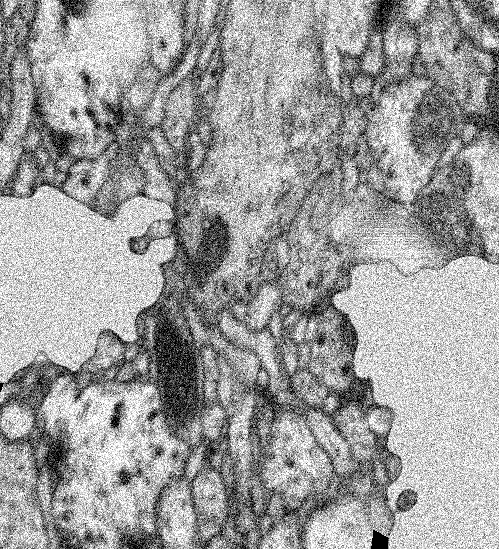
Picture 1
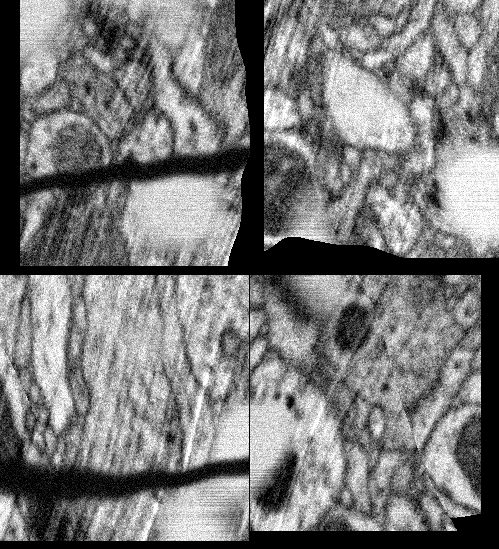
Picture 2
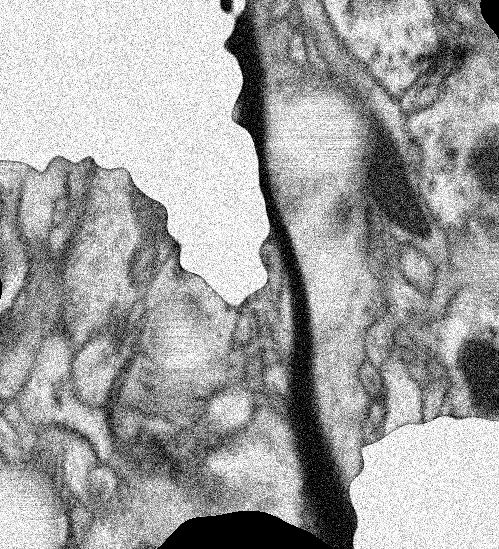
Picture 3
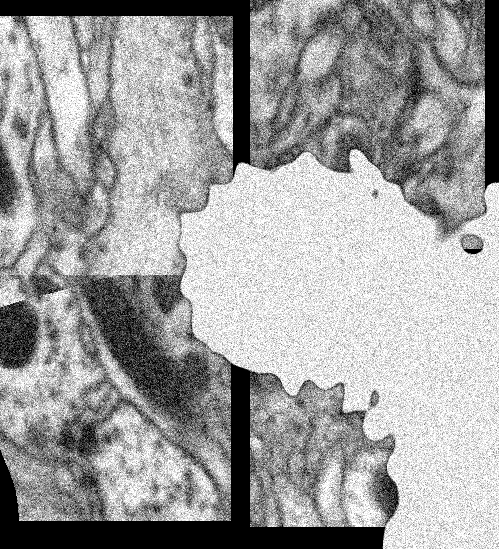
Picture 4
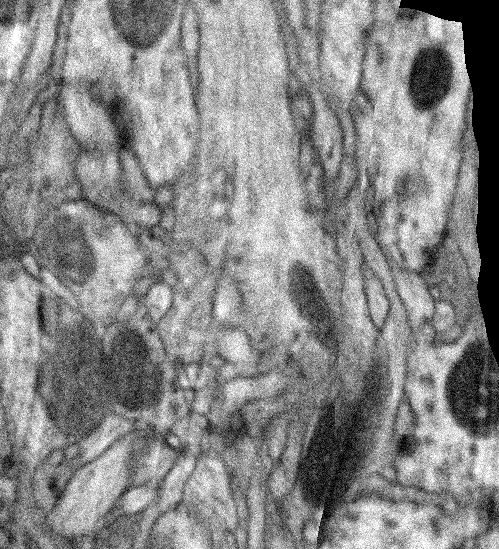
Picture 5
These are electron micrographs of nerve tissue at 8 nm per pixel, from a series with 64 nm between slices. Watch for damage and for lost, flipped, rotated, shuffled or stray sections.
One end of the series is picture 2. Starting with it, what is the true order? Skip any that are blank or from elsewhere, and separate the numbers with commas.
2, 3, 4, 5, 1

